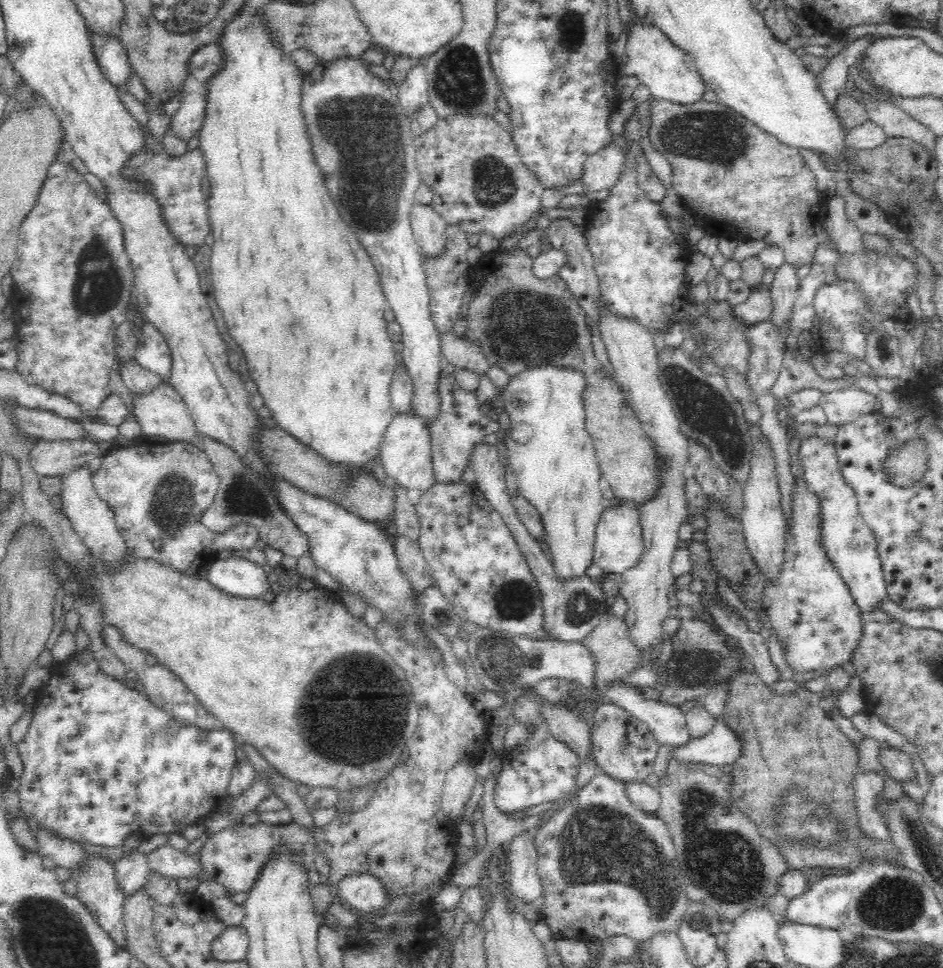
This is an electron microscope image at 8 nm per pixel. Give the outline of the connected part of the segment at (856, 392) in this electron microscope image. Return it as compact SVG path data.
M859 387L834 389L824 393L819 400L827 423L845 425L879 408L878 398Z

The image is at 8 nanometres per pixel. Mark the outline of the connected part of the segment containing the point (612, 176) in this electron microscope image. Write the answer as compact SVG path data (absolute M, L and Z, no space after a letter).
M613 143L589 156L584 163L583 172L579 178L583 188L588 192L612 189L623 174L625 155Z

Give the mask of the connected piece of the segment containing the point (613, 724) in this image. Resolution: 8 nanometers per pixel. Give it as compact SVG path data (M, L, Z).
M600 698L595 702L594 718L590 723L592 754L599 770L608 773L616 780L623 783L627 782L627 784L644 782L654 772L654 760L656 760L656 754L658 754L658 748L660 748L661 744L644 721L624 710L620 705L603 702L602 698Z

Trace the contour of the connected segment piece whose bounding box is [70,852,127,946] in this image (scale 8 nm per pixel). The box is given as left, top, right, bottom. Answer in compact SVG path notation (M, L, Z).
M84 852L83 861L70 869L70 878L76 882L78 893L76 896L86 904L86 908L92 911L100 926L109 932L118 945L125 946L123 906L127 894L118 886L114 874L114 862L108 860L108 856L97 856L92 852Z

